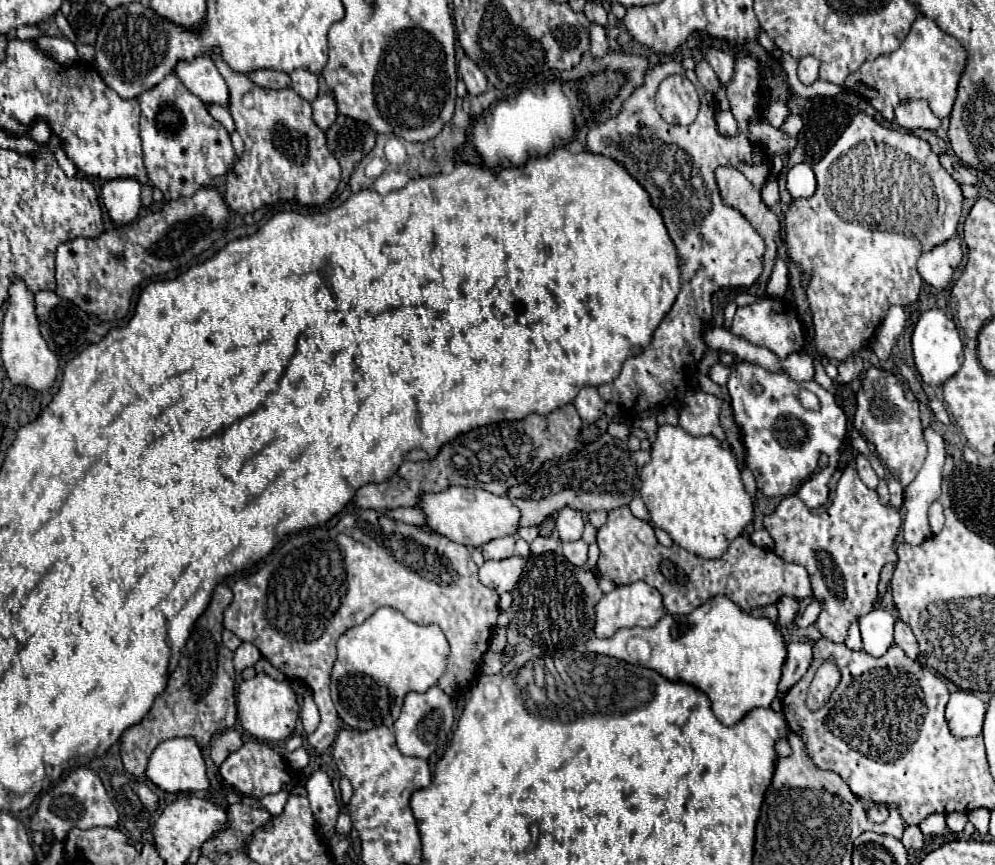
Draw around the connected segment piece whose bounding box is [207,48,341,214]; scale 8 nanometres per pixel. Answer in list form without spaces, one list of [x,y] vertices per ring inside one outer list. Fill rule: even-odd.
[[[211,48],[207,54],[227,82],[227,110],[233,116],[235,130],[245,142],[243,156],[237,160],[235,170],[227,176],[227,204],[235,212],[251,214],[277,200],[297,200],[305,206],[327,202],[337,190],[341,166],[327,148],[325,132],[313,122],[311,102],[299,98],[291,88],[267,90],[253,86],[245,74],[227,66],[219,48]]]

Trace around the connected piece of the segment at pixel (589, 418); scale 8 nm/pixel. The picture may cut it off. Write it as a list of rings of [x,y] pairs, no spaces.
[[[583,386],[573,404],[585,422],[597,422],[605,412],[605,400],[595,386]]]

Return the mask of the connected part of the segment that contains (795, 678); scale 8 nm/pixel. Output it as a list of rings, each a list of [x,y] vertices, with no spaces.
[[[791,642],[787,646],[787,662],[783,666],[783,678],[779,682],[779,692],[785,692],[795,682],[799,682],[801,676],[807,672],[811,660],[813,660],[811,644],[807,644],[807,642]]]

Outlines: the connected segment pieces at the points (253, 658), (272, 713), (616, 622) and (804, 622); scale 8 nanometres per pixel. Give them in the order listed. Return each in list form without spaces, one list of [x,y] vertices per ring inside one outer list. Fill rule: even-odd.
[[[243,642],[243,644],[235,650],[235,658],[233,658],[233,662],[235,662],[235,670],[241,672],[243,668],[253,666],[259,658],[261,658],[261,652],[257,650],[257,646],[251,644],[251,642]]]
[[[257,674],[251,680],[243,680],[237,690],[237,710],[241,714],[241,726],[265,742],[281,742],[295,732],[299,720],[299,704],[297,696],[287,680],[277,682],[267,674]]]
[[[635,582],[629,586],[617,586],[609,594],[603,594],[603,598],[595,606],[595,624],[593,624],[593,634],[597,638],[611,638],[617,630],[621,628],[633,628],[633,626],[655,626],[659,618],[665,614],[663,604],[661,604],[661,594],[647,586],[645,582]]]
[[[813,600],[813,602],[805,608],[805,612],[801,612],[801,614],[795,618],[795,626],[797,626],[797,628],[807,628],[809,624],[813,624],[813,622],[817,620],[817,616],[819,616],[821,610],[821,600]]]

